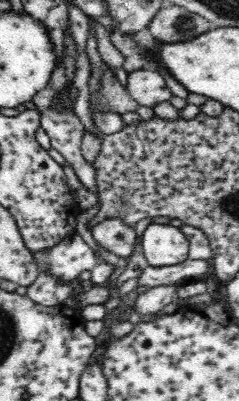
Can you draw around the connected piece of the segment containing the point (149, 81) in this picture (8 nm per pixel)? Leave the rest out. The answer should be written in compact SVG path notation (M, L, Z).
M144 68L130 72L126 89L142 107L152 108L161 103L172 103L174 95L168 81L158 70Z

